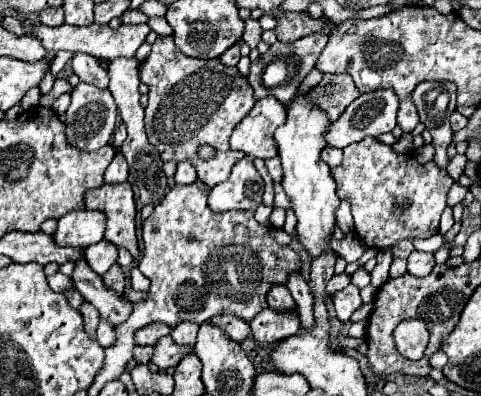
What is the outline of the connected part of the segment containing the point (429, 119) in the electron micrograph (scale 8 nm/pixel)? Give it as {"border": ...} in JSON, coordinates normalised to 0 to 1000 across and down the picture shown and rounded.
{"border":[[[881,205],[857,235],[857,250],[869,270],[873,306],[894,326],[906,371],[902,407],[911,422],[927,427],[936,402],[927,391],[927,371],[940,356],[936,326],[936,290],[948,275],[948,215],[944,210],[911,210],[911,205]]]}

